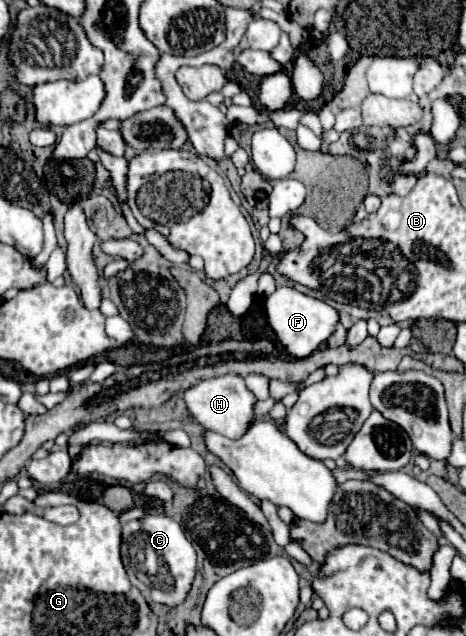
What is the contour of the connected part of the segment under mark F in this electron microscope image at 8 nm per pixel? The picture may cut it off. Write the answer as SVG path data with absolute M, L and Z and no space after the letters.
M280 286L280 288L276 288L270 296L266 296L264 306L266 306L268 324L272 326L276 338L284 344L284 348L296 360L304 360L314 350L318 350L318 346L328 340L330 332L340 322L338 312L332 306L329 306L322 300L318 300L318 298L306 296L306 294L298 292L292 286Z

